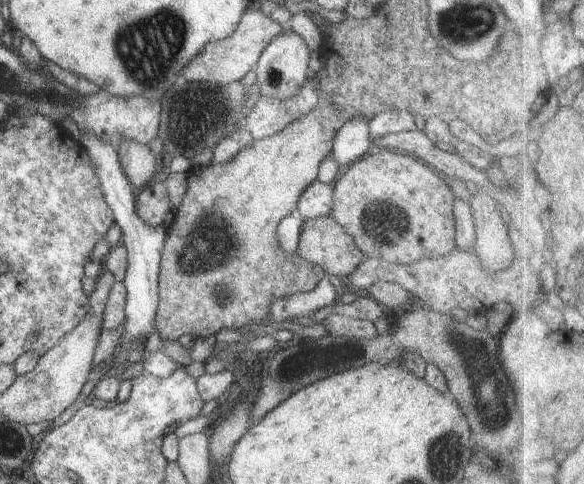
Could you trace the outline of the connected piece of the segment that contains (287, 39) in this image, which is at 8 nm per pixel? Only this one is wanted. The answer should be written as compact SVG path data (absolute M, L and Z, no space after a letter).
M290 27L288 32L278 34L261 53L260 59L253 68L256 74L256 80L253 84L253 90L258 96L266 96L270 100L288 100L300 92L304 82L308 80L311 74L309 60L311 51L306 46L304 38L299 36Z

